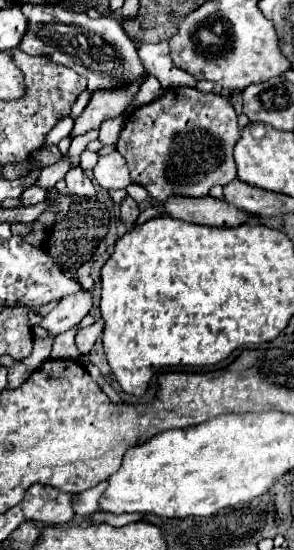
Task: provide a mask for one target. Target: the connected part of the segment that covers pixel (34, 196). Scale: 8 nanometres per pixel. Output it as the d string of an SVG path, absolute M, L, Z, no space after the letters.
M32 186L27 191L24 191L20 199L22 200L22 206L31 206L42 202L46 198L47 191L38 186Z

